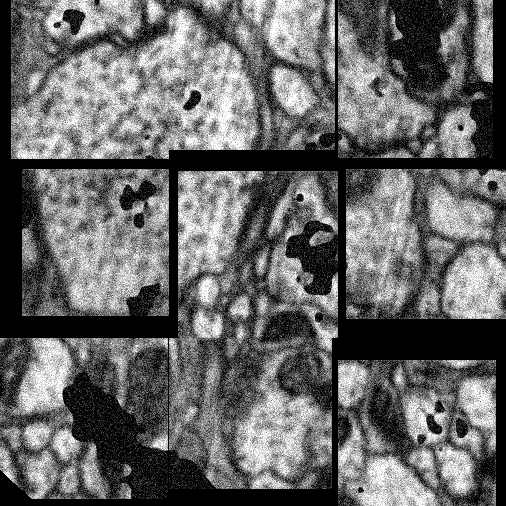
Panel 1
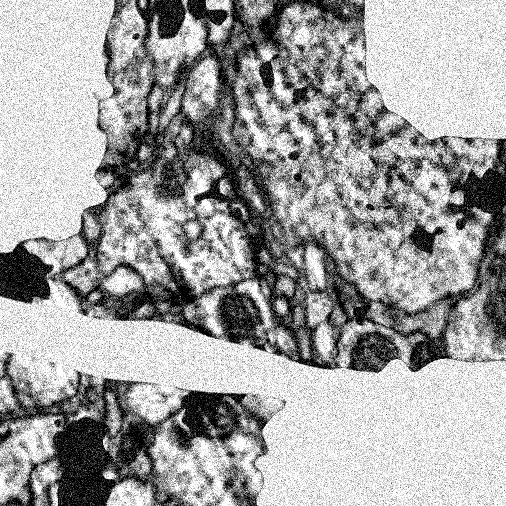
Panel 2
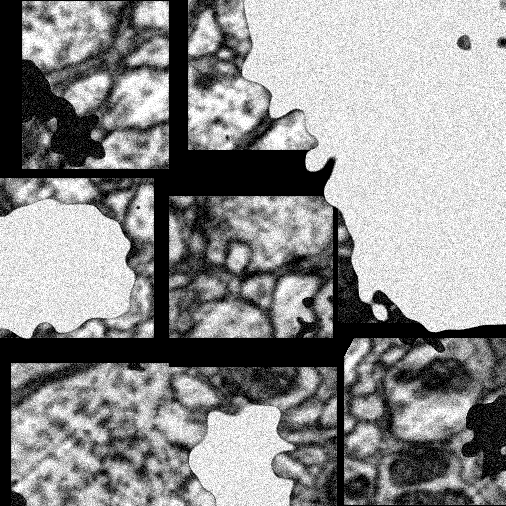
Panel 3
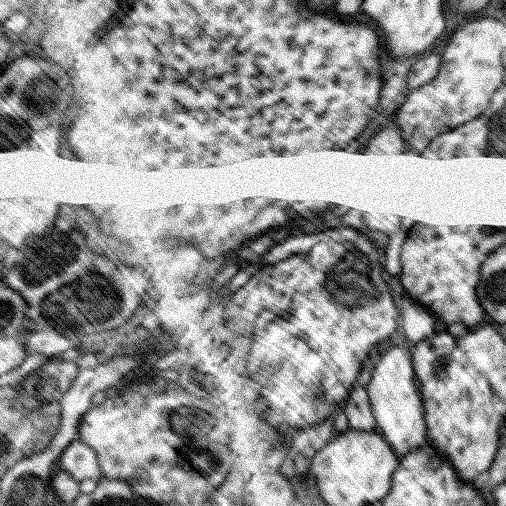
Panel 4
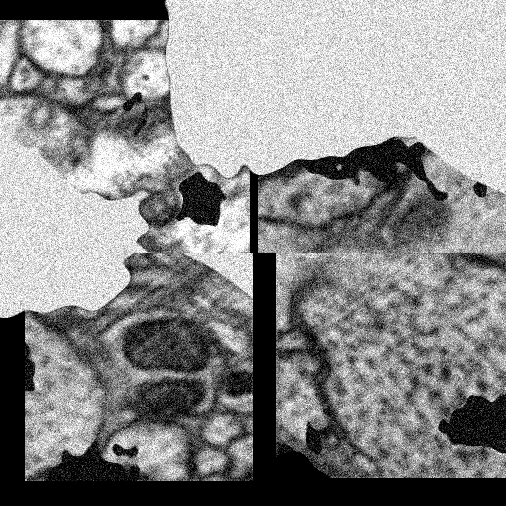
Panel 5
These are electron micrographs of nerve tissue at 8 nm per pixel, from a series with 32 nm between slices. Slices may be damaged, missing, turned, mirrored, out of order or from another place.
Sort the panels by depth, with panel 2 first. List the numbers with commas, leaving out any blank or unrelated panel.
2, 3, 5, 1, 4

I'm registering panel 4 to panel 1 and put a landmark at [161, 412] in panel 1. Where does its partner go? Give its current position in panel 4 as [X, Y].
[72, 325]

